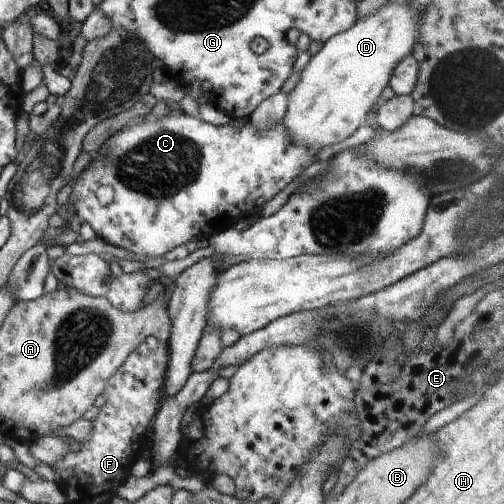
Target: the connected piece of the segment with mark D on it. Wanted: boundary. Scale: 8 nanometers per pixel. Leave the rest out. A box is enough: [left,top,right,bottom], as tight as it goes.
[281,1,422,150]

